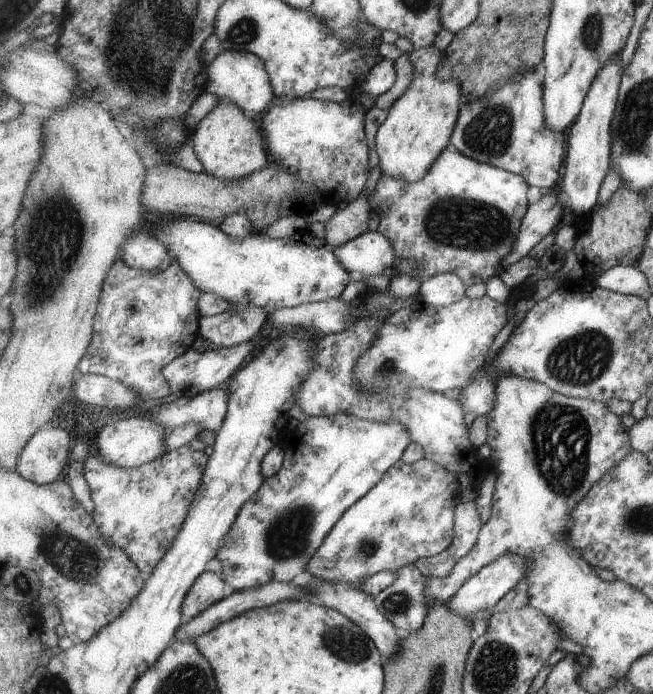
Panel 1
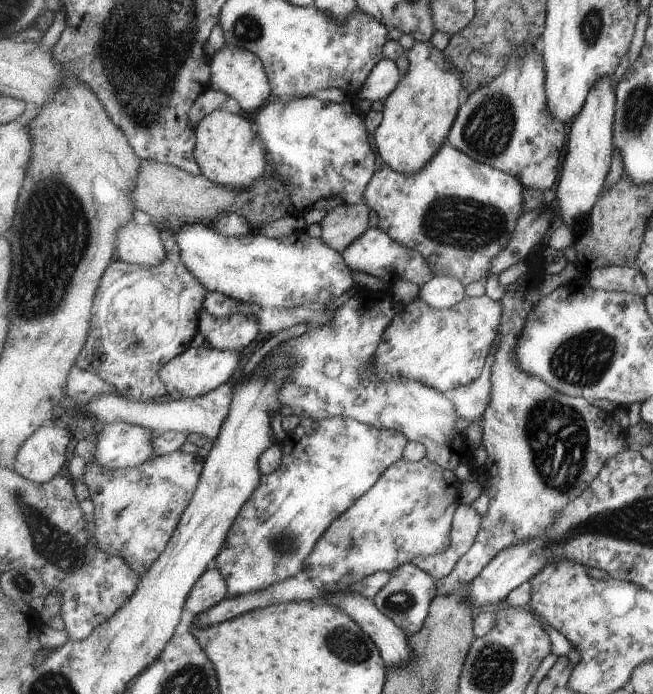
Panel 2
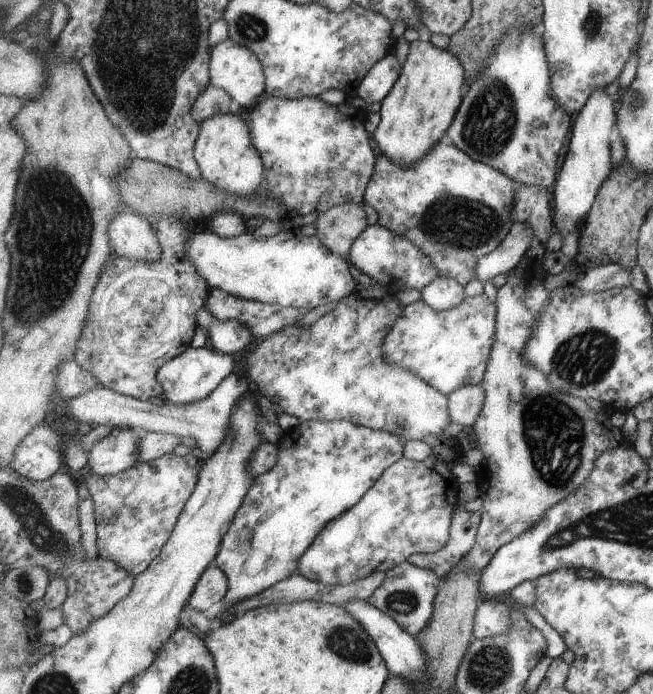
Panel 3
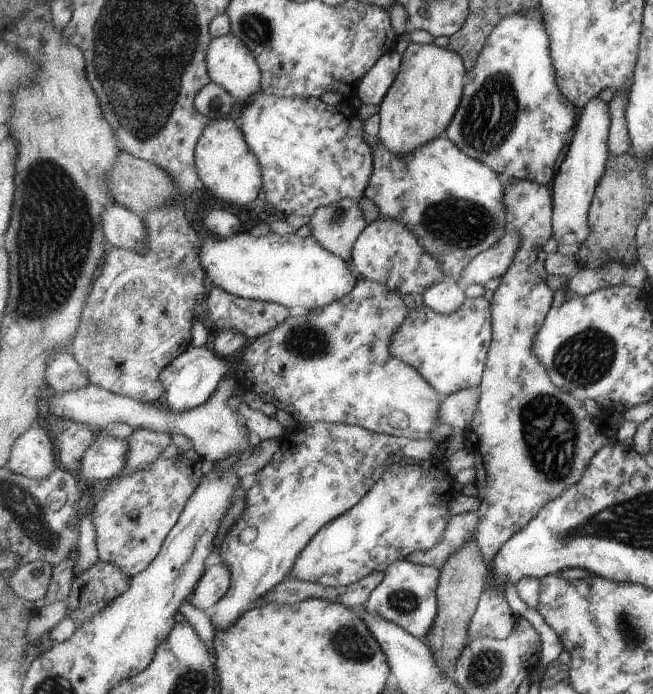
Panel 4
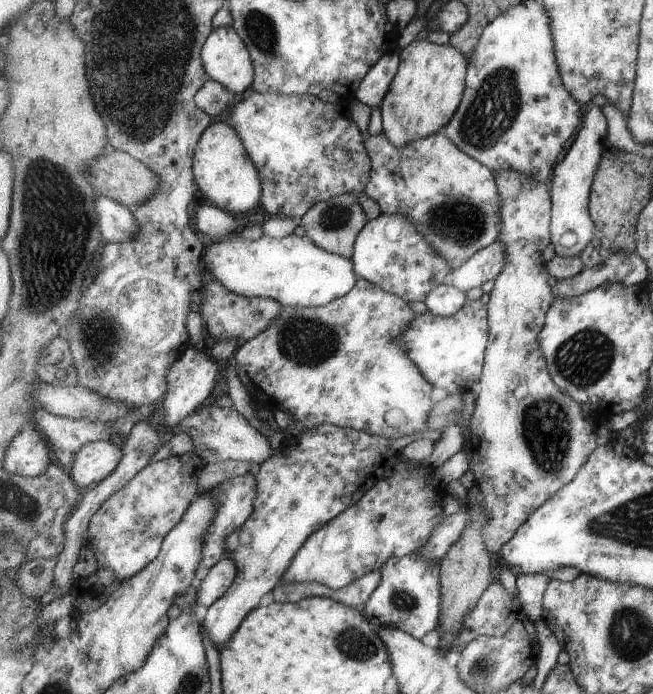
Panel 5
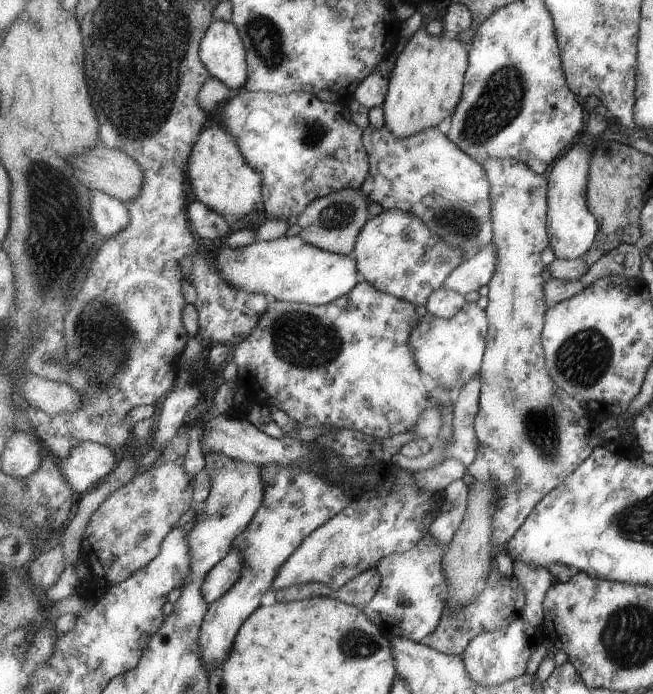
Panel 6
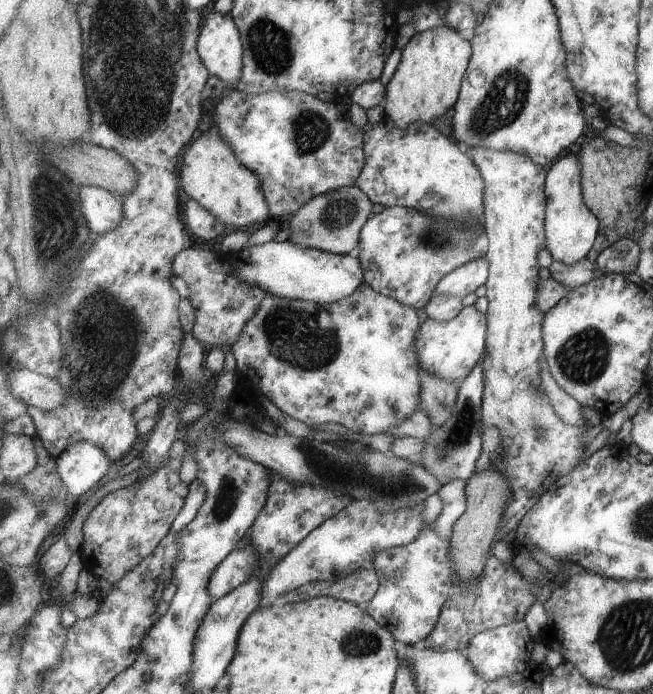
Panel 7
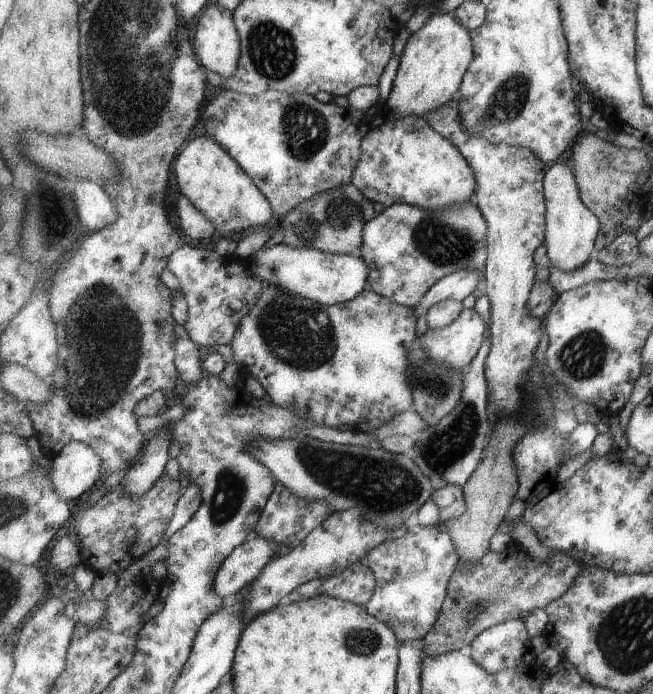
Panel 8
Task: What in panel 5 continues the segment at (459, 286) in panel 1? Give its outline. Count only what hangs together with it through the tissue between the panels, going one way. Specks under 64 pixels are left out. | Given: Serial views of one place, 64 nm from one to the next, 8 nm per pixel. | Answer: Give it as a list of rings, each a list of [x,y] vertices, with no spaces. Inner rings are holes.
[[[447,283],[433,289],[429,296],[425,298],[424,303],[433,314],[441,317],[451,317],[465,306],[468,299],[468,295],[463,290]]]

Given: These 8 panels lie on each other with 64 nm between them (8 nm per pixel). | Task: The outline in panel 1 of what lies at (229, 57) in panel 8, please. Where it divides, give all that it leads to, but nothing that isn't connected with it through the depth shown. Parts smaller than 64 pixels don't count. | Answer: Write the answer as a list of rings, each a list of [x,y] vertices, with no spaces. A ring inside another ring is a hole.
[[[221,51],[208,66],[209,93],[214,93],[221,100],[228,100],[241,108],[250,117],[262,117],[271,107],[271,100],[276,98],[276,92],[272,86],[272,80],[268,74],[265,62],[259,56],[244,51]]]

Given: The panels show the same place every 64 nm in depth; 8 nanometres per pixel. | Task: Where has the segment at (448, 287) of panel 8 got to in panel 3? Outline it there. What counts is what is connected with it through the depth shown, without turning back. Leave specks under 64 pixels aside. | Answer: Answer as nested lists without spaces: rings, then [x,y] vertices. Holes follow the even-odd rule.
[[[515,221],[505,241],[479,260],[476,279],[486,283],[493,281],[498,275],[513,271],[532,246],[532,241],[532,229],[526,223]]]

